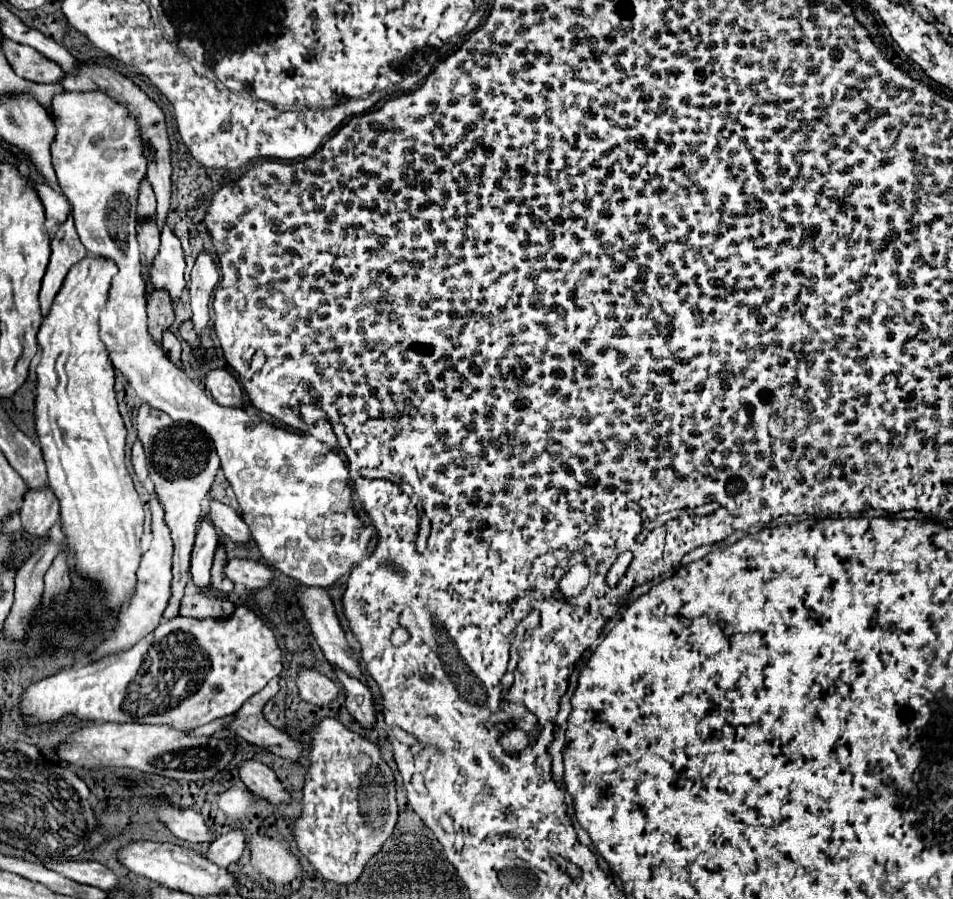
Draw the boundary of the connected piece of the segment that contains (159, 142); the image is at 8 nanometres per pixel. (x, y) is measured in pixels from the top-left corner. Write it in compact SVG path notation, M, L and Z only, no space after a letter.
M85 65L81 69L79 75L71 77L65 75L65 79L61 81L61 85L67 91L103 91L107 93L111 99L115 99L117 103L121 103L123 107L127 107L129 115L137 121L139 125L139 135L143 141L143 153L147 157L147 179L153 185L153 191L157 195L157 223L159 229L165 225L165 219L169 215L169 197L171 197L171 163L169 163L169 139L167 139L167 125L165 125L165 117L161 113L161 109L137 87L133 85L127 77L123 77L121 73L109 69L109 67L99 67L99 65Z

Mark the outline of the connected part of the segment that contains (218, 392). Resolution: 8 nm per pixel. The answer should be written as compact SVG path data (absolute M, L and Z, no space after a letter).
M211 369L207 373L205 387L211 391L213 399L219 405L225 405L225 407L241 407L243 393L241 393L241 387L239 387L237 379L229 371L225 371L225 369Z

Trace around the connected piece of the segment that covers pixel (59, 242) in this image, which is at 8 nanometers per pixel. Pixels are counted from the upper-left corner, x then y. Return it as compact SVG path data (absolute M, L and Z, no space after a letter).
M69 213L67 221L59 225L59 231L55 233L55 237L51 241L51 259L49 259L47 273L43 277L41 293L39 293L43 315L47 315L47 311L53 303L57 291L61 289L69 269L75 263L79 263L85 255L87 255L87 251L85 251L83 243L79 241L79 235L73 225L73 215Z

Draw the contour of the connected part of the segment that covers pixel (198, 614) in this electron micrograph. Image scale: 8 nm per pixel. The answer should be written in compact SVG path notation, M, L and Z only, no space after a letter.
M191 593L181 601L181 615L193 619L229 619L235 613L235 605L221 595Z

